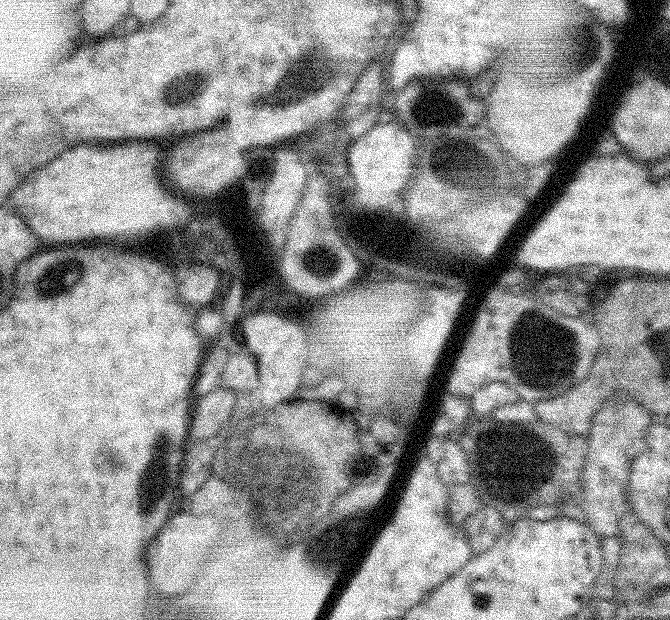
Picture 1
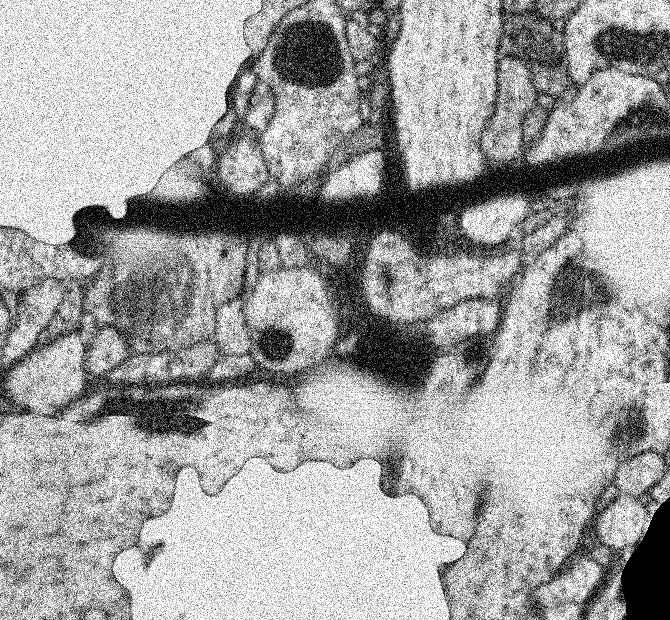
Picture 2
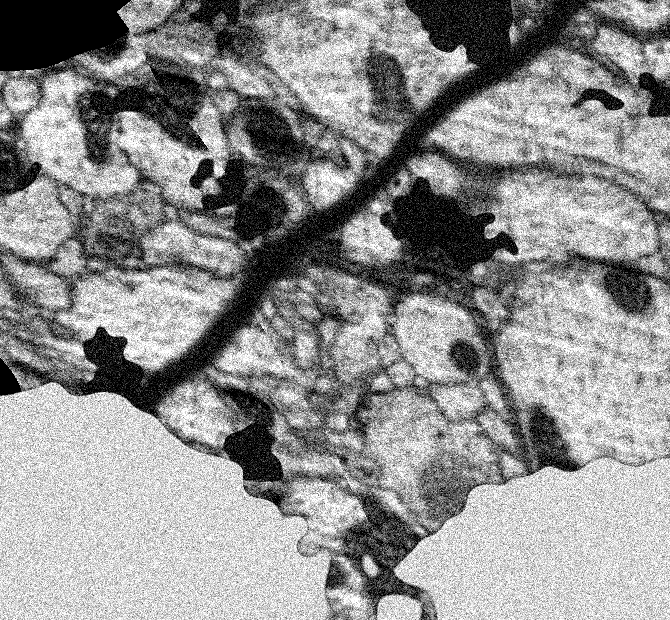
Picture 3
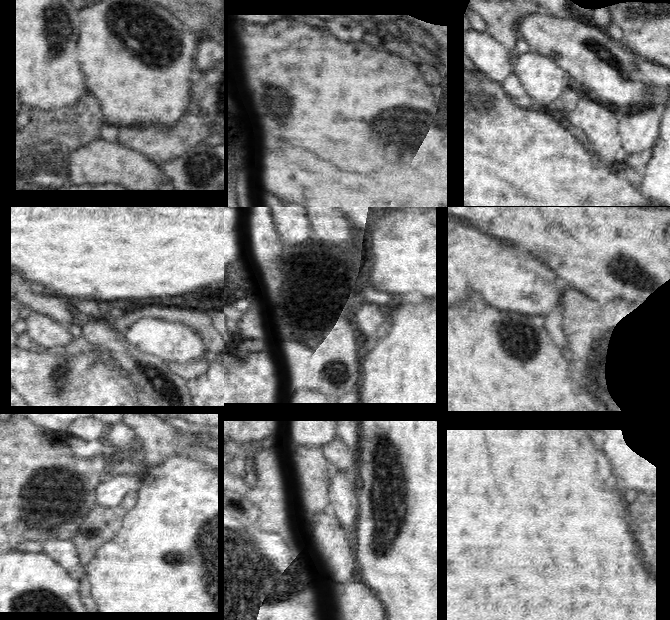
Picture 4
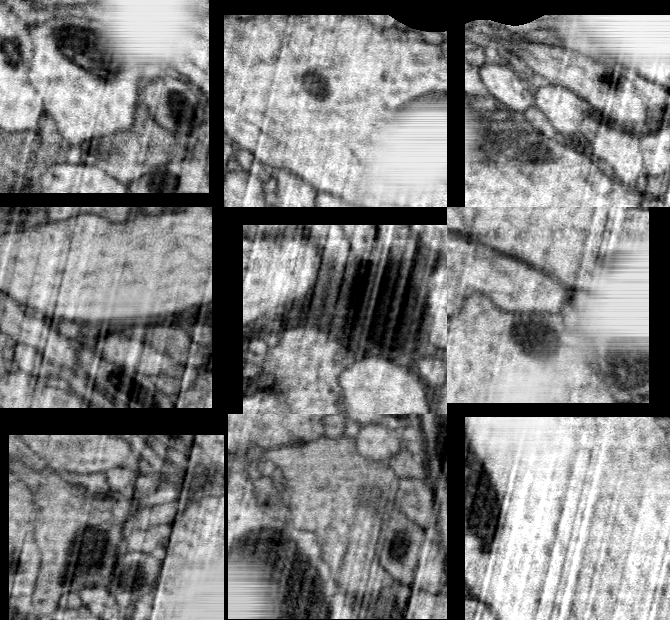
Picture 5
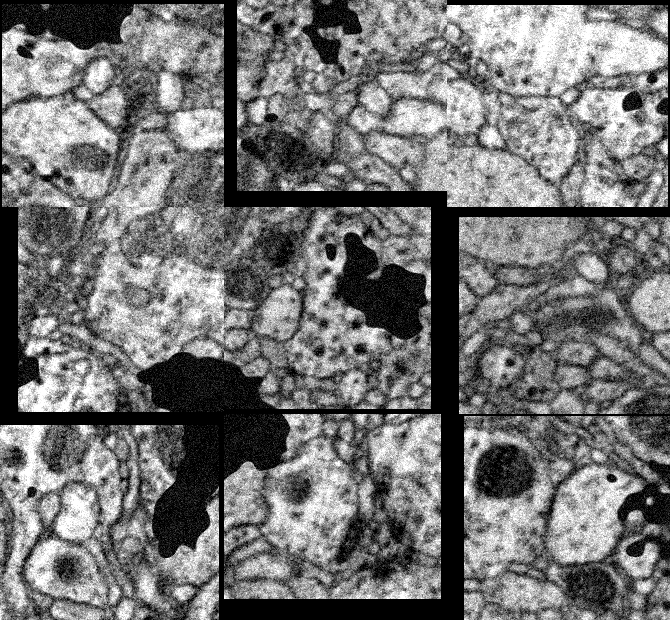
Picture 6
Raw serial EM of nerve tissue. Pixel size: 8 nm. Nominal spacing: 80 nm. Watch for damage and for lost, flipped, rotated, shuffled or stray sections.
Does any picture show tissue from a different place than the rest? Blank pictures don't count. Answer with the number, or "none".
6

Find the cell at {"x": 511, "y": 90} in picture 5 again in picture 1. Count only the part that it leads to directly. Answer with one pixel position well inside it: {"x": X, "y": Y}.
{"x": 149, "y": 1}

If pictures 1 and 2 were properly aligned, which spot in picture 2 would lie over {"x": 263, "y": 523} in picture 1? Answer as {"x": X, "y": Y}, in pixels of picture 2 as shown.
{"x": 116, "y": 298}

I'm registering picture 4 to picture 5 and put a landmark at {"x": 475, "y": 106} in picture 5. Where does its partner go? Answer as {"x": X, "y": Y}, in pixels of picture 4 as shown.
{"x": 425, "y": 120}

